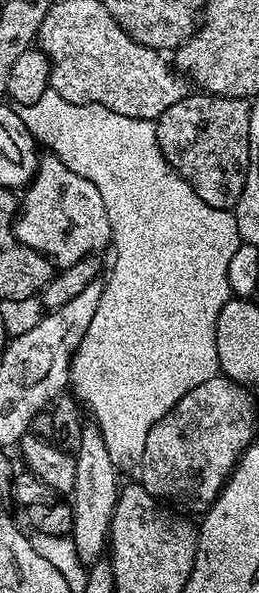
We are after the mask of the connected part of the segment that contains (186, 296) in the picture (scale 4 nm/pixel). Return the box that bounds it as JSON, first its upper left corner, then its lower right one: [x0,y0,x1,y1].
[19,89,243,465]

